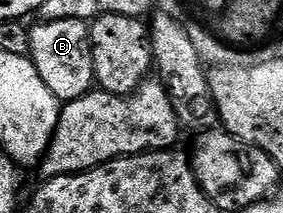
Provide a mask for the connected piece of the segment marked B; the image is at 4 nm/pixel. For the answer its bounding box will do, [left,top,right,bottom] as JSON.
[28,18,95,104]

